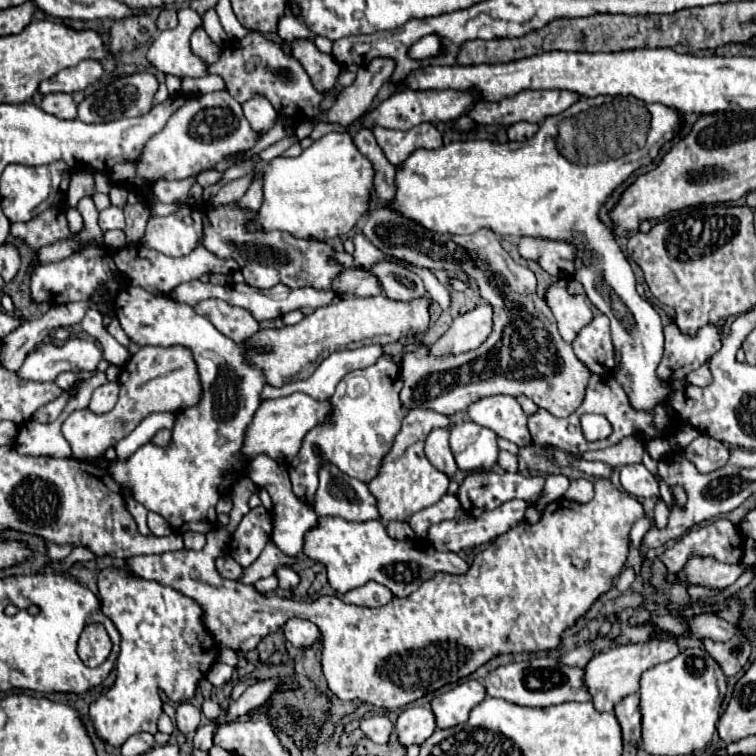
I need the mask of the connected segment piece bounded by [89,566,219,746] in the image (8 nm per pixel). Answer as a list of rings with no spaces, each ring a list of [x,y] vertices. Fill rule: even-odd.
[[[109,566],[99,572],[99,598],[103,614],[115,622],[121,634],[121,654],[117,660],[117,680],[113,688],[107,694],[103,694],[103,698],[97,698],[91,704],[89,714],[95,722],[99,736],[113,746],[121,746],[133,734],[157,732],[157,718],[161,714],[159,692],[165,692],[167,698],[177,704],[195,698],[201,680],[219,656],[219,646],[205,628],[205,622],[201,618],[203,608],[195,600],[187,598],[185,594],[179,594],[171,586],[163,586],[155,580],[135,576],[123,566]]]

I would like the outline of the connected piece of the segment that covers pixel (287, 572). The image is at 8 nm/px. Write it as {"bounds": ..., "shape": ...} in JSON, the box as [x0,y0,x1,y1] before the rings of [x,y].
{"bounds":[277,568,301,590],"shape":[[[279,568],[277,578],[279,578],[279,588],[283,590],[293,590],[301,582],[301,576],[291,568]]]}

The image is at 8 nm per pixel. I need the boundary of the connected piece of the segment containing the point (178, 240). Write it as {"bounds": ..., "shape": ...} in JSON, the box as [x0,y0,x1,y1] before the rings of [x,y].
{"bounds":[141,204,201,256],"shape":[[[185,204],[165,218],[151,218],[141,244],[165,256],[187,256],[201,240],[201,212],[195,206]]]}

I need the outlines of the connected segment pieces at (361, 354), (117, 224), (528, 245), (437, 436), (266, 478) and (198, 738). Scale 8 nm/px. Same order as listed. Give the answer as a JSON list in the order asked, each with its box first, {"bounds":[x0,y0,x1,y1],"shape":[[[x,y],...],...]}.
[{"bounds":[261,346,383,400],"shape":[[[363,346],[357,350],[335,352],[327,360],[323,360],[307,380],[293,380],[281,388],[265,386],[261,398],[269,400],[289,396],[293,392],[303,392],[317,400],[329,400],[335,392],[335,386],[343,380],[343,374],[349,374],[351,370],[363,370],[363,366],[371,366],[371,362],[379,360],[379,354],[383,354],[383,346]]]},{"bounds":[99,206,125,230],"shape":[[[109,206],[99,214],[99,226],[101,230],[113,230],[113,228],[123,228],[125,226],[125,216],[123,210],[117,206]]]},{"bounds":[519,238,575,278],"shape":[[[519,238],[519,254],[525,260],[535,260],[545,272],[555,278],[571,278],[575,246],[565,242],[541,240],[541,238]]]},{"bounds":[425,428,457,478],"shape":[[[435,428],[425,440],[425,454],[435,468],[453,478],[457,464],[449,448],[449,428]]]},{"bounds":[247,454,317,556],"shape":[[[259,454],[259,458],[253,458],[247,466],[247,476],[261,488],[265,488],[275,504],[273,508],[273,532],[271,532],[271,540],[289,556],[297,556],[299,552],[303,552],[303,538],[309,530],[313,530],[317,526],[317,514],[315,510],[301,502],[299,498],[295,498],[295,494],[291,492],[291,482],[289,482],[289,474],[287,470],[277,464],[273,458],[267,458],[267,454]]]},{"bounds":[195,724,215,750],"shape":[[[207,724],[207,726],[199,726],[199,730],[195,732],[195,748],[199,750],[209,750],[213,746],[213,734],[215,734],[215,724]]]}]

